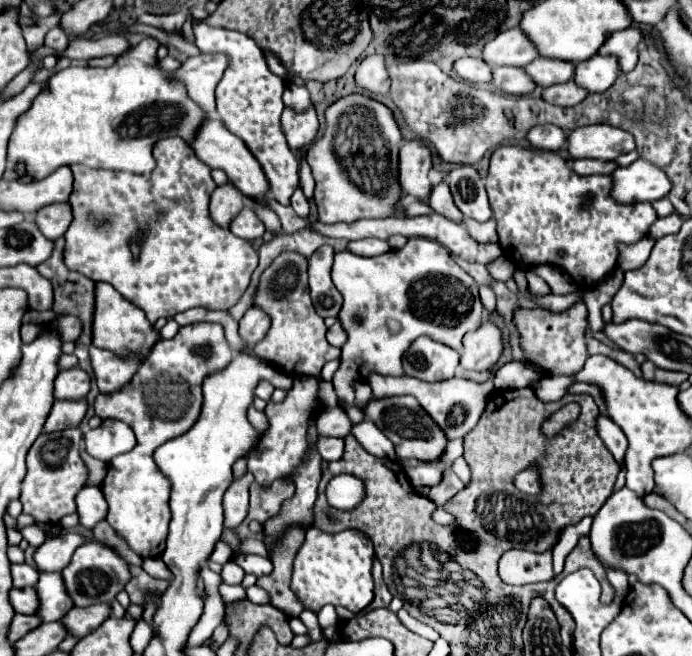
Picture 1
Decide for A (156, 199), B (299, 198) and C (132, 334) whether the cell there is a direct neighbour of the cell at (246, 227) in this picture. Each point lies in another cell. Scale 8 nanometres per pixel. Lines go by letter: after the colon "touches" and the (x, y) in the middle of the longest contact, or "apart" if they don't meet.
A: touches (239, 237)
B: apart
C: apart

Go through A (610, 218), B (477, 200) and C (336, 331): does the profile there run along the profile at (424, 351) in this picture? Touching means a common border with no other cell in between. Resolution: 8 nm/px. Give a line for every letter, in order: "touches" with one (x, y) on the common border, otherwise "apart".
A: apart
B: apart
C: apart

